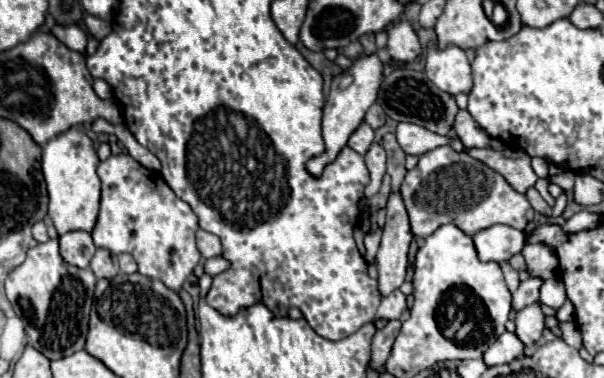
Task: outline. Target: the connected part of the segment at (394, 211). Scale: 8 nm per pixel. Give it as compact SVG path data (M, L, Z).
M390 192L386 204L386 224L376 254L378 284L382 296L388 296L404 282L408 266L408 244L412 238L414 236L410 230L402 196L400 192Z

